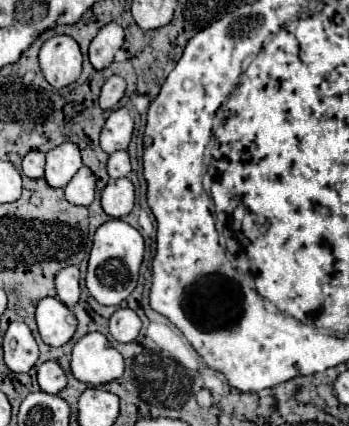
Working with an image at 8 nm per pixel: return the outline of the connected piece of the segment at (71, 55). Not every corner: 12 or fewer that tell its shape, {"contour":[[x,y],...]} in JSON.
{"contour":[[73,37],[43,43],[39,63],[49,85],[81,75],[83,55]]}

